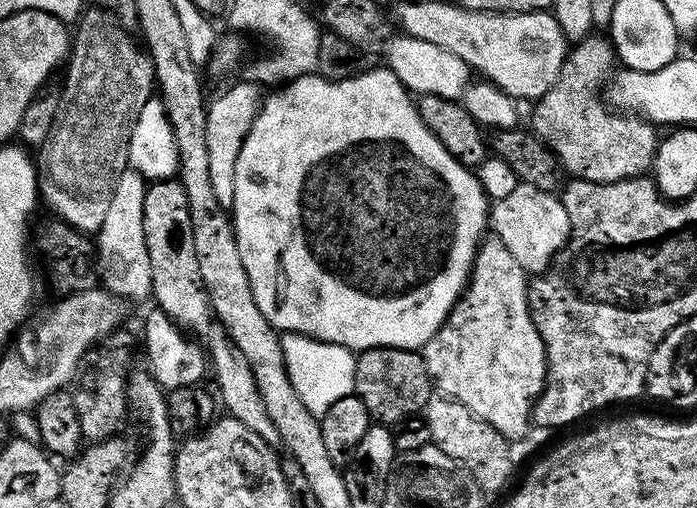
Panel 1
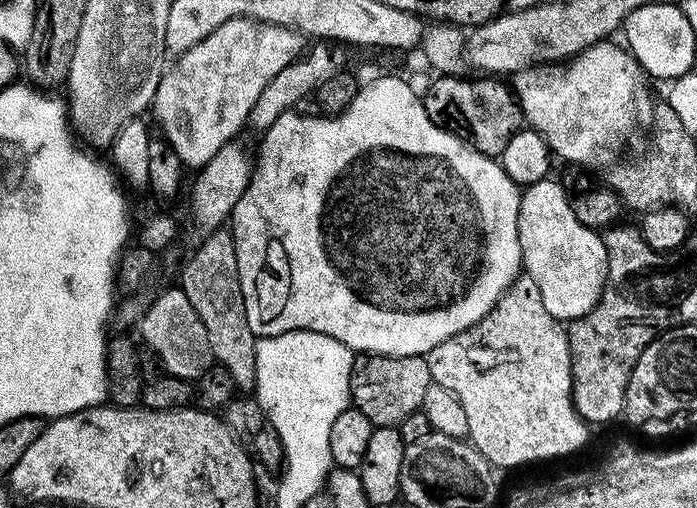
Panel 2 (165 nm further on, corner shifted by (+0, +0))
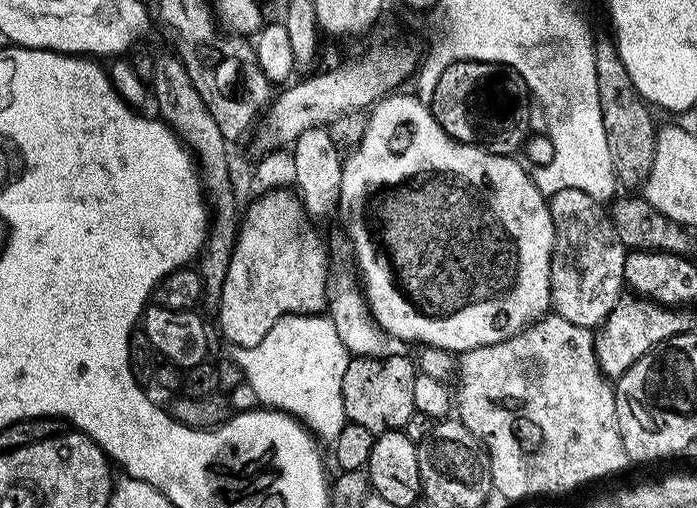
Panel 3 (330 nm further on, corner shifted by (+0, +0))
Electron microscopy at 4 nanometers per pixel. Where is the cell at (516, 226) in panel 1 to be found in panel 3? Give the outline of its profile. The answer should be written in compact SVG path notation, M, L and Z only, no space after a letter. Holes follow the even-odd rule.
M565 189L549 197L548 210L555 228L551 258L551 307L562 320L583 328L603 324L624 290L627 249L616 234L611 215L582 190Z

